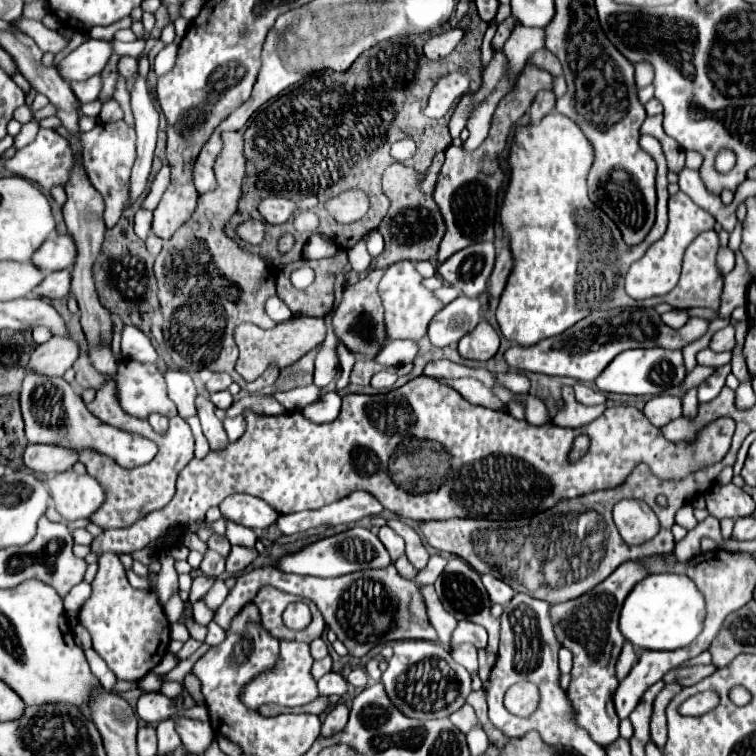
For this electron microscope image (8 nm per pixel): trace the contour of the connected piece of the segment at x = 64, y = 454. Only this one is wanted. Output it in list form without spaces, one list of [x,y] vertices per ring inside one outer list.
[[[27,445],[23,453],[23,463],[41,475],[71,471],[73,465],[79,461],[73,449],[57,447],[57,445]]]

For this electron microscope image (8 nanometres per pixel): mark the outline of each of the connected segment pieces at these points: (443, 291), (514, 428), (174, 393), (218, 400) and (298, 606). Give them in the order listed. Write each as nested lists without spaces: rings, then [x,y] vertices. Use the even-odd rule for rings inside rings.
[[[443,285],[441,289],[435,289],[433,295],[435,295],[443,305],[447,305],[447,303],[451,303],[453,299],[457,299],[457,297],[461,295],[461,291],[457,291],[453,285]]]
[[[421,375],[421,377],[415,377],[415,379],[411,379],[411,381],[407,381],[403,387],[399,387],[399,389],[393,389],[393,391],[389,391],[389,393],[383,393],[383,395],[345,395],[343,397],[343,405],[341,405],[341,413],[339,413],[339,417],[335,419],[335,421],[331,421],[331,423],[323,423],[323,425],[317,425],[317,423],[311,423],[309,419],[305,419],[299,411],[285,411],[285,413],[281,413],[281,417],[267,417],[267,415],[245,415],[245,421],[247,421],[247,429],[245,429],[245,433],[243,433],[243,437],[239,439],[239,441],[235,441],[235,443],[229,443],[227,445],[227,449],[223,449],[223,451],[217,451],[217,453],[209,453],[203,461],[197,461],[197,459],[193,459],[181,473],[179,473],[179,493],[175,493],[175,497],[171,499],[171,503],[165,507],[165,509],[159,509],[159,511],[153,511],[153,513],[149,513],[149,515],[145,515],[143,519],[139,519],[137,523],[133,523],[131,527],[127,527],[127,529],[109,529],[109,531],[105,531],[103,535],[99,535],[99,537],[95,537],[93,539],[93,543],[91,543],[91,549],[93,551],[99,551],[99,553],[107,553],[107,551],[111,551],[111,553],[133,553],[133,551],[137,551],[137,549],[143,549],[143,547],[147,547],[149,543],[153,543],[153,539],[157,539],[157,535],[163,535],[165,531],[169,531],[169,527],[175,527],[177,523],[179,525],[185,525],[185,523],[189,523],[189,521],[195,521],[195,519],[203,519],[205,517],[205,513],[207,513],[207,509],[209,507],[213,507],[213,505],[219,505],[225,497],[229,497],[229,495],[233,495],[233,493],[249,493],[249,495],[253,495],[253,497],[259,497],[259,499],[263,499],[263,501],[267,501],[277,513],[295,513],[295,511],[303,511],[303,509],[319,509],[319,507],[323,507],[323,505],[329,505],[329,503],[333,503],[333,501],[339,501],[339,499],[343,499],[343,497],[347,497],[349,493],[353,493],[353,491],[367,491],[367,493],[371,493],[371,495],[375,495],[379,501],[381,501],[381,505],[385,507],[385,509],[389,509],[391,513],[395,513],[395,515],[399,515],[399,517],[409,517],[409,519],[415,519],[415,521],[431,521],[431,519],[453,519],[453,517],[465,517],[465,519],[521,519],[521,517],[529,517],[529,515],[537,515],[537,513],[541,513],[541,511],[545,511],[545,509],[549,509],[549,507],[553,507],[555,503],[559,503],[559,501],[563,501],[563,499],[573,499],[573,497],[579,497],[579,495],[587,495],[587,493],[591,493],[591,491],[597,491],[597,489],[609,489],[609,487],[617,487],[631,471],[633,471],[633,467],[635,465],[639,465],[639,463],[647,463],[649,467],[651,468],[652,472],[659,478],[661,479],[669,479],[669,481],[677,481],[677,479],[685,479],[687,475],[691,475],[691,473],[695,473],[695,471],[699,471],[701,467],[707,467],[707,465],[713,465],[713,463],[717,463],[717,461],[721,461],[723,457],[725,457],[725,453],[729,451],[729,445],[731,445],[731,437],[733,437],[733,431],[735,431],[735,421],[733,419],[729,419],[729,417],[721,417],[721,419],[715,419],[715,421],[711,421],[711,423],[707,423],[699,433],[697,433],[697,439],[693,439],[693,441],[667,441],[665,437],[663,437],[663,433],[661,433],[661,429],[659,427],[655,427],[655,425],[651,425],[649,423],[649,419],[639,411],[639,409],[635,409],[635,407],[609,407],[603,415],[599,415],[595,421],[591,421],[589,425],[583,425],[583,427],[579,427],[579,429],[569,429],[569,427],[559,427],[559,425],[555,425],[555,423],[547,423],[547,425],[543,425],[543,427],[535,427],[535,425],[529,425],[527,421],[519,421],[519,419],[515,419],[515,417],[511,417],[509,413],[503,413],[503,411],[493,411],[493,409],[487,409],[487,407],[479,407],[479,405],[471,405],[469,401],[465,401],[463,397],[461,397],[461,393],[459,391],[455,391],[453,387],[449,387],[449,385],[445,385],[445,383],[441,383],[441,381],[437,381],[437,379],[433,379],[433,377],[425,377],[425,375]],[[577,435],[589,435],[589,439],[591,439],[591,447],[589,447],[589,453],[583,457],[583,459],[579,459],[577,463],[571,463],[571,461],[567,461],[567,455],[569,455],[569,451],[571,451],[571,445],[573,445],[573,439],[577,437]],[[439,465],[441,465],[441,471],[445,471],[445,465],[449,465],[447,467],[447,473],[445,473],[445,477],[443,477],[443,481],[439,483],[439,487],[433,487],[433,483],[437,481],[437,479],[413,479],[411,477],[411,473],[413,475],[439,475]],[[391,475],[405,475],[405,477],[411,477],[411,489],[413,491],[407,491],[407,489],[403,489],[403,487],[399,487],[395,481],[393,481],[393,477]]]
[[[169,369],[165,373],[165,381],[167,381],[167,389],[169,389],[169,399],[177,405],[177,411],[183,419],[197,415],[197,407],[195,407],[195,385],[193,379],[183,373],[183,371],[173,371]]]
[[[221,391],[221,393],[211,395],[211,401],[213,401],[213,405],[215,405],[217,409],[229,409],[231,403],[233,403],[233,397],[231,397],[229,391]]]
[[[291,603],[285,613],[283,613],[283,621],[289,629],[295,629],[295,631],[301,631],[303,627],[307,627],[311,623],[311,613],[309,613],[309,607],[305,603]]]

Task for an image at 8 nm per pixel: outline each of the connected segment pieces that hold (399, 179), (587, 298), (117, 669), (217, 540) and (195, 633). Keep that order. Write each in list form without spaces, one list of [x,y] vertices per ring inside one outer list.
[[[437,153],[433,157],[431,167],[427,169],[425,177],[421,181],[417,181],[417,171],[401,165],[401,163],[393,163],[391,167],[385,169],[383,173],[383,193],[387,195],[387,199],[391,201],[391,207],[387,211],[387,215],[383,217],[383,221],[379,223],[379,229],[383,239],[385,239],[385,249],[379,257],[373,259],[371,267],[373,269],[387,269],[391,263],[409,259],[409,261],[421,261],[421,259],[435,259],[439,243],[443,239],[445,233],[445,223],[443,217],[433,201],[433,187],[437,183],[437,175],[441,171],[441,165],[445,161],[443,153]]]
[[[557,111],[545,115],[539,123],[517,125],[507,159],[511,175],[499,215],[513,255],[513,269],[497,307],[497,323],[509,341],[529,347],[563,333],[589,315],[591,309],[635,305],[623,289],[625,273],[665,233],[669,200],[667,161],[661,143],[655,137],[641,135],[639,144],[657,164],[656,219],[649,235],[639,245],[627,247],[617,225],[587,197],[587,173],[593,163],[593,147],[583,131]]]
[[[103,555],[99,559],[99,571],[91,583],[93,593],[79,611],[79,623],[89,629],[93,649],[121,681],[143,679],[168,652],[170,623],[161,603],[157,603],[157,595],[153,595],[153,579],[157,579],[157,573],[147,575],[149,589],[133,589],[119,557]]]
[[[211,535],[209,541],[207,541],[207,545],[211,549],[215,549],[217,553],[221,553],[223,557],[227,557],[229,551],[231,551],[231,543],[229,543],[229,539],[225,539],[225,535]]]
[[[185,611],[185,621],[183,621],[183,625],[187,627],[187,631],[189,631],[189,635],[191,635],[193,639],[203,641],[203,639],[207,637],[207,627],[205,627],[205,625],[199,625],[199,623],[193,619],[193,615],[187,613],[187,611]]]

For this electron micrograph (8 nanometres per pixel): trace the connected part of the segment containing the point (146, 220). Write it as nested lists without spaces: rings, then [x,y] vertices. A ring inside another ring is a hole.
[[[139,209],[135,213],[135,233],[141,235],[141,239],[147,239],[149,231],[151,231],[151,211]]]

